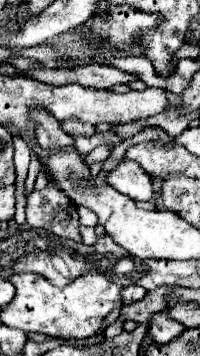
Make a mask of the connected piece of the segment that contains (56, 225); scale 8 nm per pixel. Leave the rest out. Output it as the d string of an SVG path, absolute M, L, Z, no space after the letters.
M54 184L28 196L26 222L32 228L46 228L60 238L82 242L78 208Z

